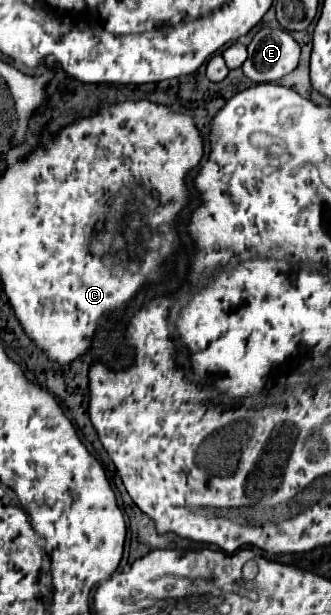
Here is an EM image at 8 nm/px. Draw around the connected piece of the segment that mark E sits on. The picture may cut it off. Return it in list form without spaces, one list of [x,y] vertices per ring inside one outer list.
[[[260,28],[248,46],[244,74],[256,84],[268,84],[290,74],[300,60],[300,44],[282,28]]]

